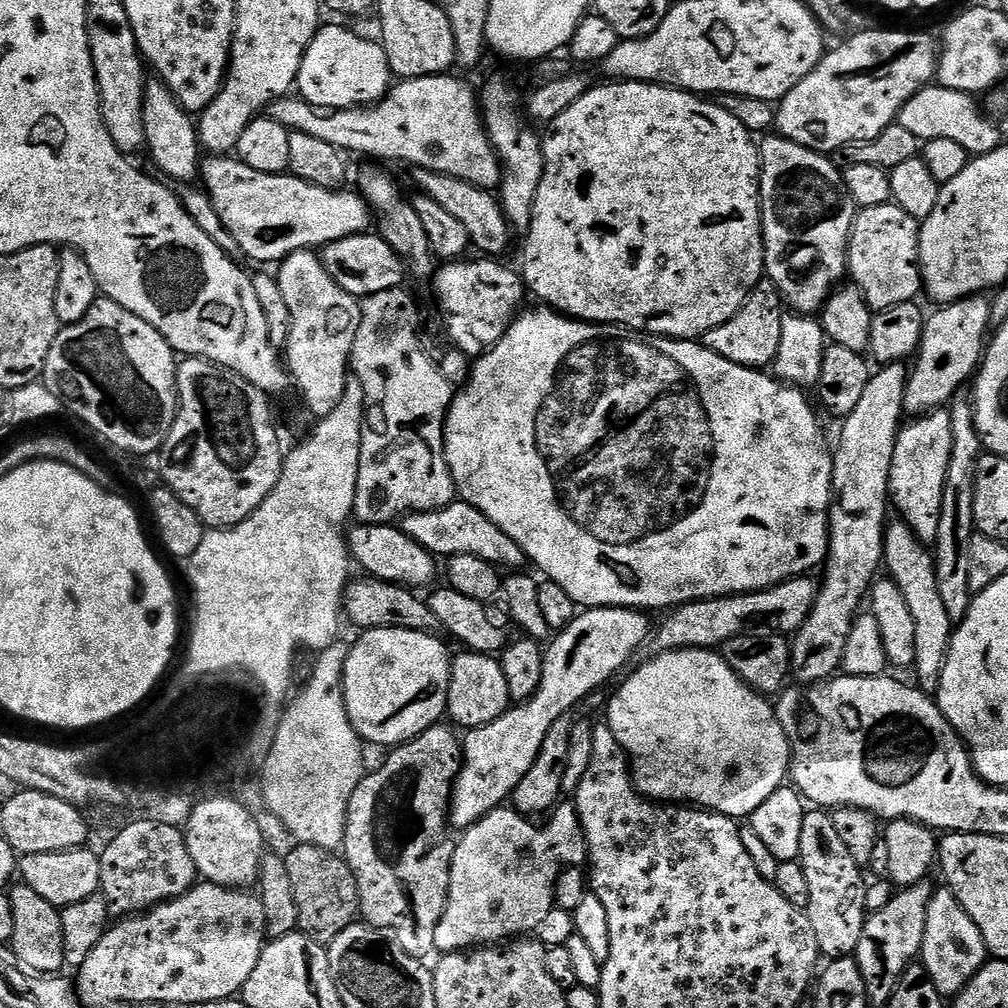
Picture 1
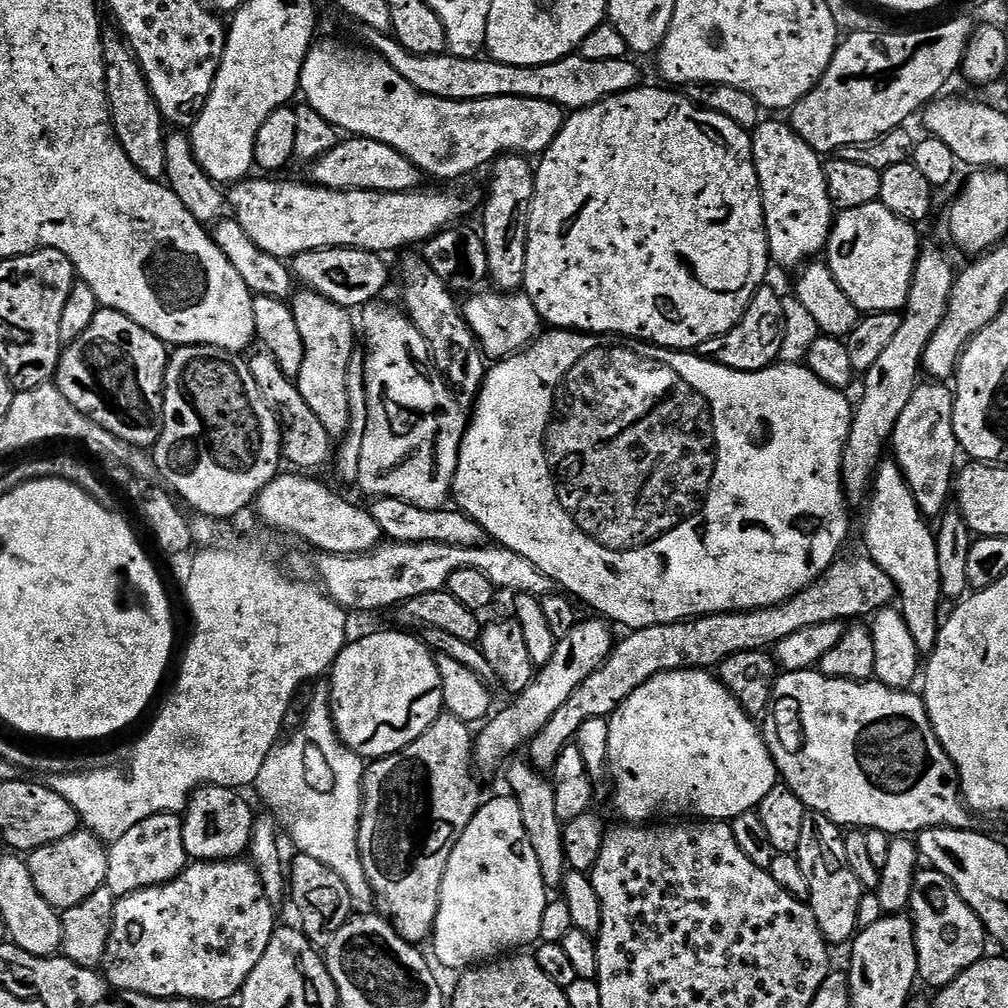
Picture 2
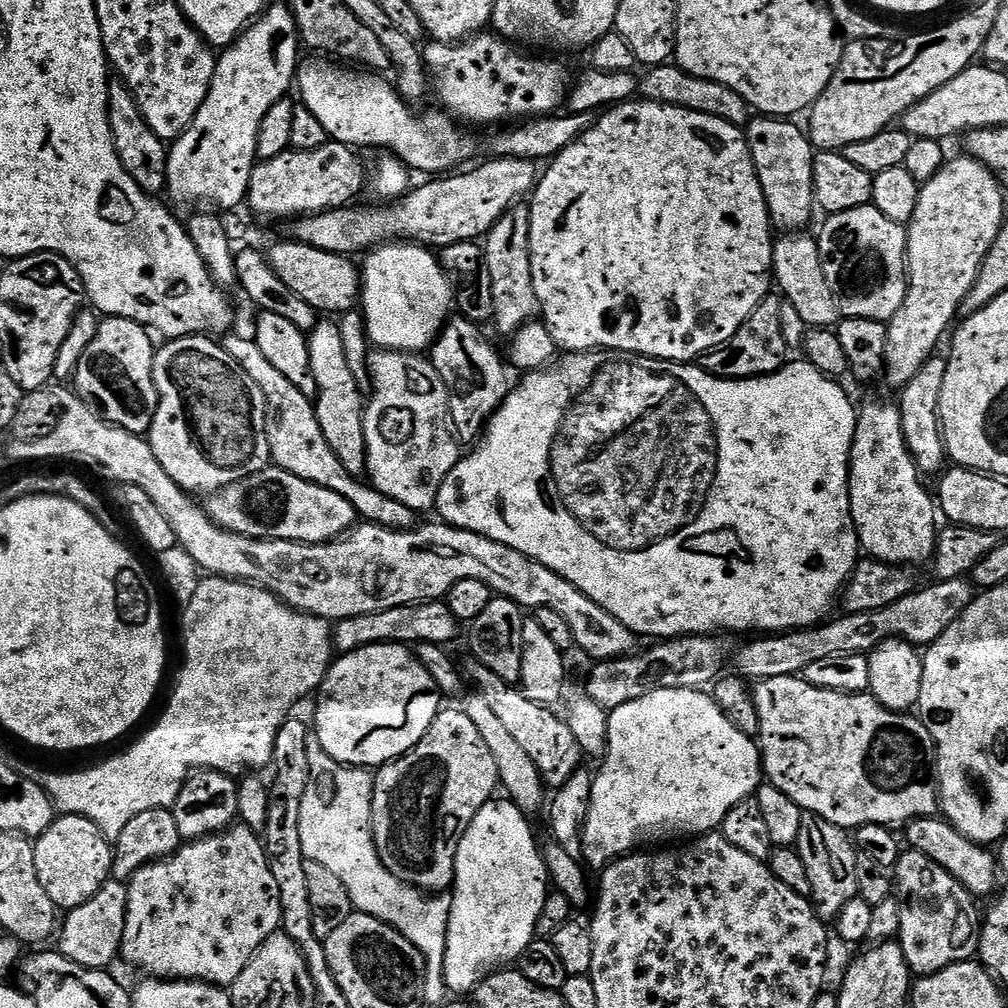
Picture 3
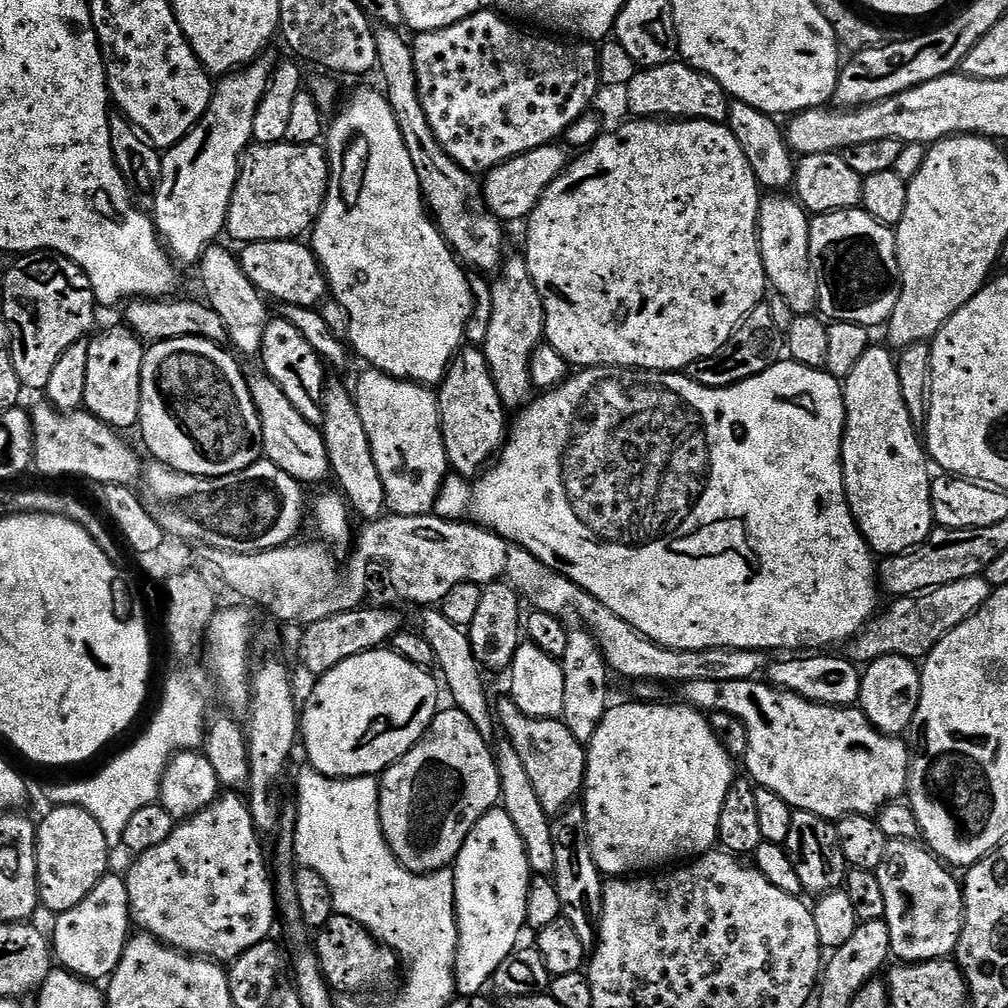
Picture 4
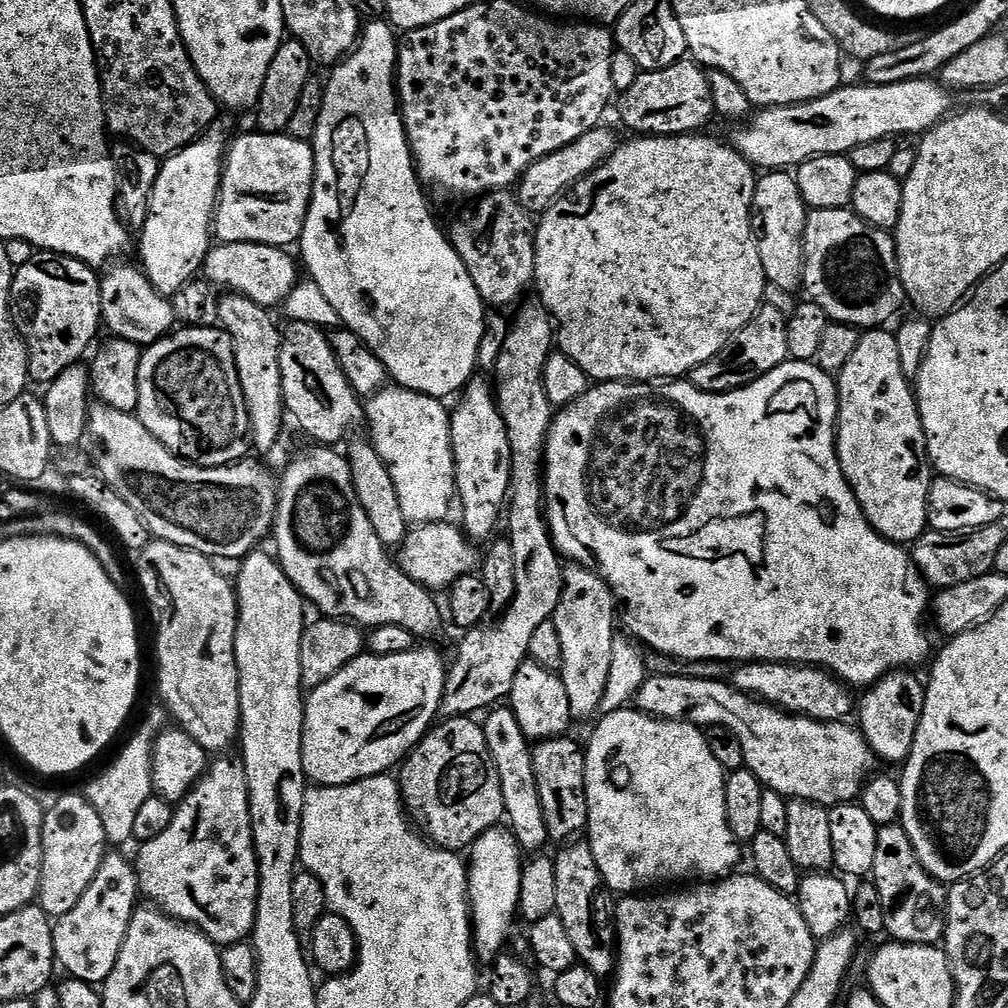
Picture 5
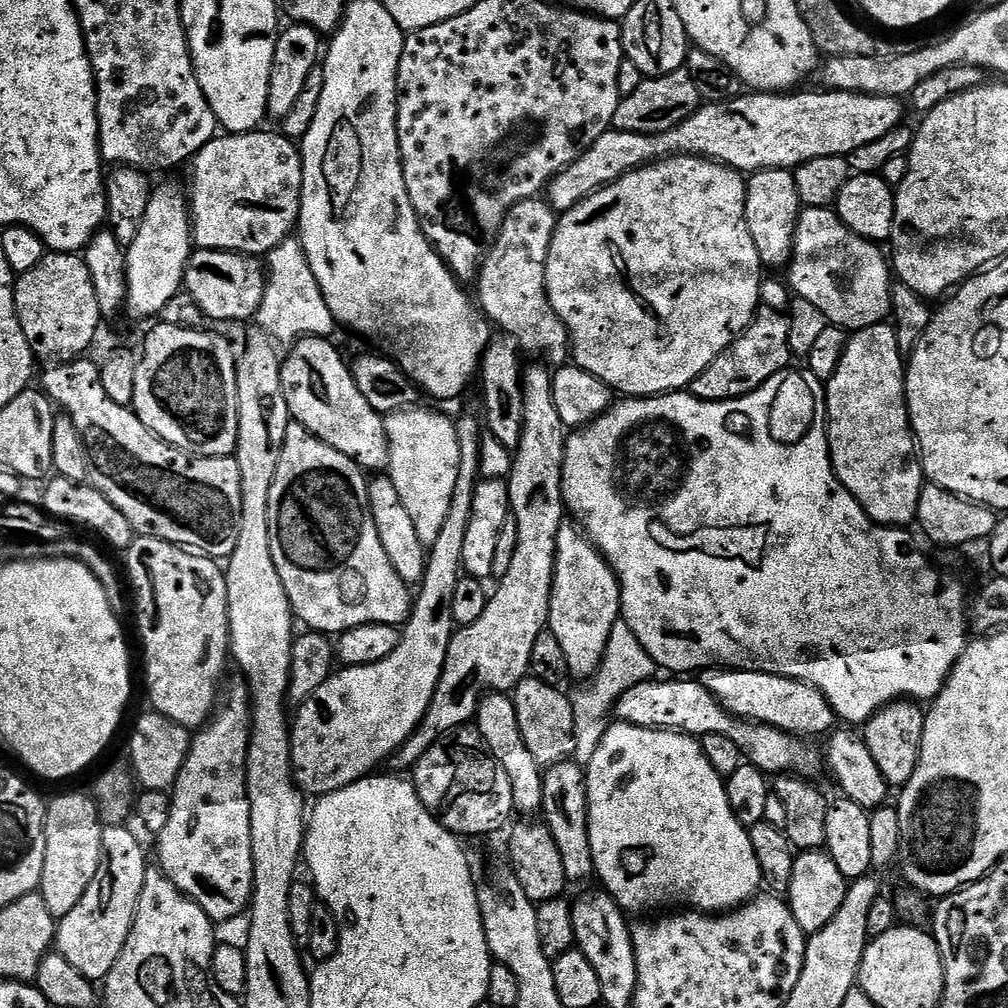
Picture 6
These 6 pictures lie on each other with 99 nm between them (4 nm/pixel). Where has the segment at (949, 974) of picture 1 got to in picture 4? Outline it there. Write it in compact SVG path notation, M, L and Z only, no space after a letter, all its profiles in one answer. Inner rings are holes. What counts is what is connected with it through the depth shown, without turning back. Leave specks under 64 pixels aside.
M912 838L907 840L889 840L886 850L884 851L882 862L880 863L879 868L875 871L878 882L882 882L882 898L886 898L886 910L884 911L883 920L888 923L888 929L890 930L892 956L895 957L897 961L906 964L921 964L924 960L943 960L951 957L956 951L956 947L960 941L960 935L964 929L964 889L961 881L959 879L955 880L955 878L951 876L953 873L949 871L937 857L933 856L931 851L929 851L923 843L917 842L917 844L915 844L916 842L917 841Z

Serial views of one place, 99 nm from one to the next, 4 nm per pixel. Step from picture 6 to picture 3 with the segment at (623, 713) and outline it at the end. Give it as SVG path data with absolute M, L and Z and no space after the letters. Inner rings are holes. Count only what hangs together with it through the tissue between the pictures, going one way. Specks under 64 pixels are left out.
M800 676L757 680L751 694L760 719L758 743L764 776L782 794L794 798L805 813L826 818L845 830L864 824L904 826L921 816L937 815L938 789L930 771L936 744L919 715L891 712L870 694L826 690Z

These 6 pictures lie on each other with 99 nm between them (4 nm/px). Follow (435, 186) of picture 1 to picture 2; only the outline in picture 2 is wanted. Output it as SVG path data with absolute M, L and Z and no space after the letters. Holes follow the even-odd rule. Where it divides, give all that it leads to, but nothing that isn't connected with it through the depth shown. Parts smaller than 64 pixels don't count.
M344 138L341 144L332 149L329 147L324 156L311 166L311 183L334 192L415 192L422 181L418 166L377 140Z

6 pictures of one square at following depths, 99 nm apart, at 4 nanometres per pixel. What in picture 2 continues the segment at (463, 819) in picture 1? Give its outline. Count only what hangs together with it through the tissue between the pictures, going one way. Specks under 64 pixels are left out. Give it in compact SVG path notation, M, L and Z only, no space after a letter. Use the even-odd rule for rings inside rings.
M581 619L575 628L559 637L550 662L543 665L533 675L530 686L526 686L526 690L513 699L516 701L509 708L502 709L500 713L497 711L483 725L485 728L478 732L474 740L474 760L479 767L481 764L484 768L498 767L497 769L499 769L500 760L507 761L509 757L516 754L511 754L511 752L518 751L520 747L521 751L526 742L531 741L536 733L544 729L546 722L554 714L554 710L558 710L558 706L562 706L562 702L566 702L566 698L570 698L570 694L574 694L574 690L594 670L598 670L598 666L604 664L614 647L611 632L613 629L603 619L592 619L596 620Z

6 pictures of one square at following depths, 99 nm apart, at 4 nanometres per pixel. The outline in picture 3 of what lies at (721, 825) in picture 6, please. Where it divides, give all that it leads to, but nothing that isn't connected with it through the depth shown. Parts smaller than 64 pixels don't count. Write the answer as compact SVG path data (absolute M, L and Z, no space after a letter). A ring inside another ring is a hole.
M659 688L611 709L608 746L602 763L604 769L597 771L592 781L590 810L582 837L583 863L595 870L607 868L637 846L664 846L679 841L679 836L695 838L717 831L734 806L755 797L764 776L759 743L742 734L715 699L699 688Z

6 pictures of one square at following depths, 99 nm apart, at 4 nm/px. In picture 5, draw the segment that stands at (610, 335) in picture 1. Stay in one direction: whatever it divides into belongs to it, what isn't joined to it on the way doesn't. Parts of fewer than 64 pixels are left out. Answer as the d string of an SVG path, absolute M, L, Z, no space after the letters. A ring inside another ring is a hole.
M789 358L789 360L787 360L787 361L786 361L786 363L784 363L784 364L783 364L783 365L782 365L782 366L778 366L778 367L777 367L777 368L775 368L775 369L774 369L774 370L770 370L770 374L766 374L766 375L765 375L765 376L763 376L763 377L762 377L762 378L758 378L758 379L757 379L757 380L756 380L756 381L755 381L755 382L754 382L754 383L752 383L752 384L747 384L747 385L746 385L746 387L745 387L745 388L739 388L739 389L738 389L738 390L734 390L734 391L733 391L733 392L703 392L703 391L702 391L702 390L698 390L698 389L697 389L697 388L695 388L695 386L694 386L694 385L693 385L693 384L691 384L691 382L644 382L644 383L642 383L642 382L625 382L625 381L622 381L622 380L606 380L606 381L603 381L603 382L596 382L596 383L593 383L593 384L592 384L592 385L591 385L591 386L589 386L589 387L588 387L588 389L586 389L586 391L585 391L585 392L583 392L583 393L582 393L582 394L581 394L581 395L580 395L580 396L579 396L579 398L578 398L578 399L576 399L576 403L574 403L574 404L565 404L565 405L563 405L563 407L561 407L561 408L560 408L560 409L559 409L559 411L557 411L557 412L556 412L556 413L555 413L555 415L553 415L553 417L552 417L552 427L551 427L551 428L549 428L549 430L548 430L548 441L547 441L547 442L546 442L546 443L545 443L545 444L544 444L544 466L543 466L543 469L542 469L542 479L543 479L543 482L544 482L544 510L545 510L545 513L546 513L546 519L547 519L547 521L548 521L548 530L549 530L549 532L551 532L551 533L552 533L552 545L554 545L554 546L555 546L555 547L556 547L556 551L557 551L557 553L559 553L559 555L560 555L560 556L561 556L561 557L563 557L563 559L564 559L564 560L565 560L565 561L568 561L568 560L572 560L572 561L568 561L568 562L571 562L571 563L572 563L572 564L573 564L573 565L576 565L576 566L579 566L579 567L581 567L581 568L590 568L590 569L592 569L592 571L593 571L593 572L595 572L595 573L596 573L596 575L597 575L597 576L599 576L599 577L600 577L600 579L601 579L601 580L605 580L605 581L606 581L606 582L607 582L607 583L608 583L608 588L609 588L609 590L611 590L611 591L612 591L612 595L613 595L613 597L615 597L615 599L616 599L616 600L617 600L617 601L619 601L619 603L620 603L620 604L621 604L621 605L622 605L622 608L623 608L623 612L622 612L622 624L623 624L623 627L624 627L624 624L625 624L625 626L626 626L626 627L628 627L628 628L629 628L629 630L628 630L628 629L627 629L627 631L628 631L628 632L629 632L629 633L631 633L631 635L632 635L632 636L633 636L633 637L635 637L635 639L636 639L636 640L637 640L637 641L639 641L639 643L640 643L640 644L641 644L641 645L644 645L644 644L649 644L649 646L650 646L650 647L652 647L652 649L651 649L651 651L652 651L652 652L653 652L653 653L656 653L656 654L659 654L659 655L661 655L661 656L671 656L671 657L672 657L672 659L673 659L673 660L675 660L675 661L677 661L677 662L691 662L691 661L693 661L693 660L722 660L722 661L725 661L725 662L733 662L733 661L732 661L732 660L736 660L736 661L735 661L735 662L763 662L763 663L766 663L766 664L798 664L798 665L801 665L801 666L815 666L815 667L818 667L818 668L823 668L823 669L824 669L824 671L825 671L825 672L830 672L830 673L832 673L832 675L833 675L833 676L835 676L835 677L836 677L836 679L837 679L837 680L842 680L842 681L844 681L844 683L845 683L845 684L847 684L847 685L849 685L849 686L851 686L851 687L852 687L852 688L853 688L853 689L856 689L856 688L860 688L860 689L859 689L859 690L864 690L864 689L867 689L867 688L868 688L868 687L869 687L869 686L871 686L871 685L873 685L873 684L875 684L875 683L876 683L876 681L877 681L877 680L881 680L881 679L882 679L882 677L884 677L884 675L886 675L886 673L887 673L887 672L894 672L894 671L897 671L897 670L904 670L904 669L907 669L907 668L908 668L908 667L909 667L909 666L912 666L912 665L908 665L908 664L920 664L920 663L922 663L922 662L923 662L923 660L924 660L924 659L926 659L926 660L925 660L925 661L927 661L927 660L928 660L928 659L929 659L929 657L931 657L931 656L932 656L932 655L933 655L933 652L934 652L934 647L933 647L933 648L932 648L932 640L931 640L931 638L930 638L930 637L928 637L928 632L927 632L927 630L926 630L926 629L924 629L924 624L923 624L923 620L926 620L926 617L927 617L927 616L928 616L928 615L929 615L929 612L930 612L930 588L929 588L929 585L928 585L928 584L927 584L927 583L925 583L925 581L924 581L924 580L923 580L923 579L922 579L922 577L921 577L921 575L920 575L920 573L919 573L919 571L917 571L917 569L916 569L916 568L915 568L915 567L914 567L914 565L913 565L913 563L912 563L912 558L911 558L911 555L910 555L910 552L909 552L909 549L908 549L908 548L907 548L907 547L904 547L904 546L901 546L901 545L898 545L898 544L893 544L893 543L891 543L891 542L889 542L889 541L888 541L888 540L887 540L887 538L886 538L886 537L885 537L885 536L880 536L880 535L878 535L878 533L876 533L876 532L875 532L875 531L874 531L874 530L873 530L873 529L872 529L872 527L871 527L871 526L870 526L870 522L869 522L869 521L868 521L868 519L867 519L867 518L866 518L866 514L865 514L865 513L864 513L864 511L862 511L862 510L861 510L861 509L860 509L860 503L859 503L859 502L858 502L858 501L856 501L856 495L854 495L854 494L853 494L853 492L852 492L852 488L851 488L851 487L850 487L850 485L848 485L848 483L847 483L847 482L846 482L846 478L845 478L845 477L844 477L844 475L843 475L843 474L842 474L842 466L841 466L841 465L840 465L840 463L839 463L839 462L838 462L838 454L837 454L837 453L836 453L836 415L837 415L837 414L838 414L838 410L839 410L839 409L840 409L840 400L839 400L839 399L838 399L838 398L837 398L837 397L836 397L836 385L837 385L837 381L836 381L836 380L835 380L835 379L833 379L833 377L832 377L832 376L831 376L831 375L829 375L829 373L827 373L827 372L823 372L823 370L821 370L821 368L820 368L820 367L819 367L819 366L818 366L818 365L816 365L816 364L815 364L815 362L809 362L809 361L807 361L807 360L793 360L793 359L791 359L791 358ZM562 464L600 464L600 466L602 466L602 468L600 468L600 470L602 470L602 472L600 472L600 474L596 474L596 476L598 476L598 478L600 478L600 480L596 480L596 482L598 482L598 486L606 486L606 488L612 488L612 490L610 490L610 492L608 492L608 490L606 490L606 492L602 492L602 490L600 490L600 488L598 488L598 492L596 492L596 494L594 494L594 490L592 490L592 494L588 494L588 488L586 488L586 494L580 494L580 488L572 488L572 490L574 490L574 496L572 496L572 494L570 494L570 490L568 490L568 486L566 486L566 476L564 476L564 482L562 482L562 474L560 474L560 472L562 472Z

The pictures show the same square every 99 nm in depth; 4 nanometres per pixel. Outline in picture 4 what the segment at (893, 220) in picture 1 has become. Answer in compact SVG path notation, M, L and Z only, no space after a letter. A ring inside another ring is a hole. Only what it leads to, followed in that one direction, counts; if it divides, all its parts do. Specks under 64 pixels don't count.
M858 207L813 215L810 238L808 258L816 280L819 311L829 321L850 322L869 330L887 325L900 297L895 231Z

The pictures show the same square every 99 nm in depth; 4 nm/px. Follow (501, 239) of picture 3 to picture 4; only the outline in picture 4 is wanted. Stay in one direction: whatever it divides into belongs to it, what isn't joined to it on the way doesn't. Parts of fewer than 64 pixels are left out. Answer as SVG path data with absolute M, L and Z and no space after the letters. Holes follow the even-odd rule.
M523 255L511 256L501 263L491 281L490 330L486 330L482 351L490 368L490 378L494 382L494 390L498 392L498 398L503 402L505 409L516 410L529 403L533 395L532 355L538 345L545 343L546 337L542 298L530 278L527 259Z

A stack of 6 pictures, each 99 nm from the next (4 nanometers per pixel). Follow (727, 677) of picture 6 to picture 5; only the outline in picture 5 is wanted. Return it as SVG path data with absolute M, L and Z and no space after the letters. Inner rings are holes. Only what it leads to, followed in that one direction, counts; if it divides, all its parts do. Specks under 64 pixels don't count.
M744 662L737 668L740 669L737 672L735 669L730 676L732 687L765 704L771 704L773 708L825 722L844 722L849 719L848 715L851 712L853 715L854 696L852 700L853 693L849 685L837 680L832 673L825 672L823 668L763 662Z

